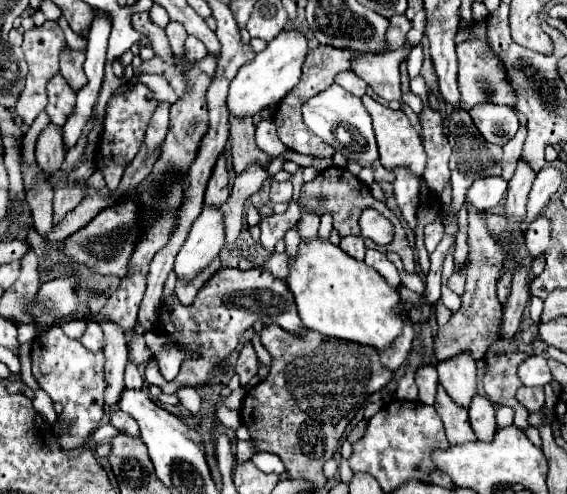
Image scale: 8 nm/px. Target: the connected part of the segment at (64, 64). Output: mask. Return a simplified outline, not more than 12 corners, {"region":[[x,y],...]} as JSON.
{"region":[[85,52],[61,54],[61,76],[77,92],[87,84]]}

